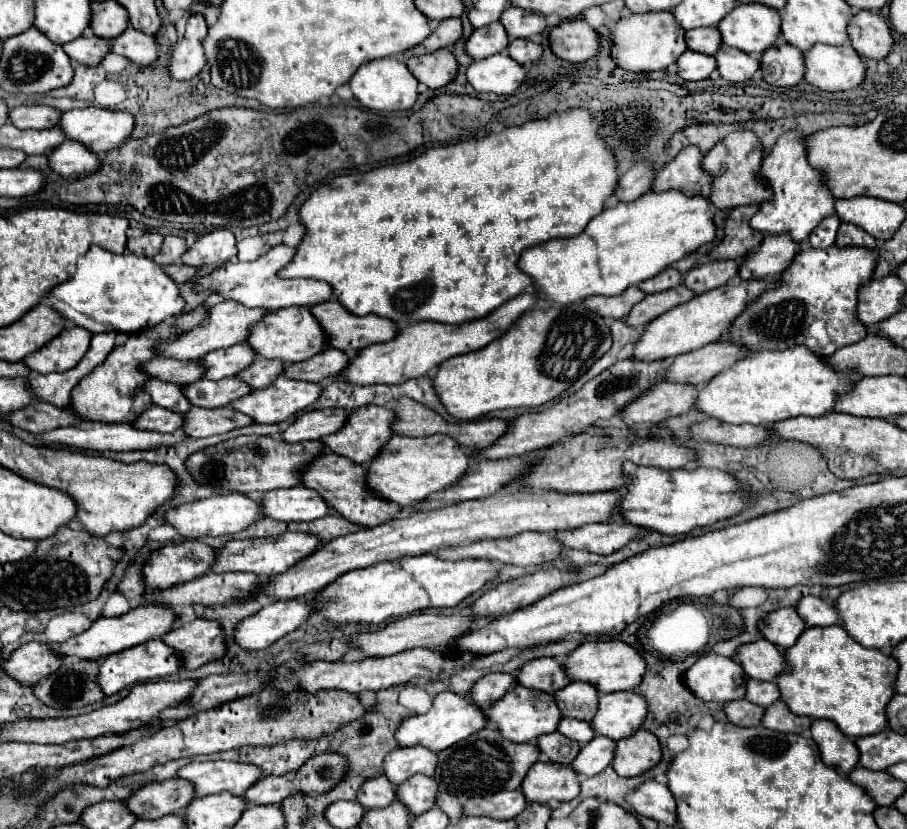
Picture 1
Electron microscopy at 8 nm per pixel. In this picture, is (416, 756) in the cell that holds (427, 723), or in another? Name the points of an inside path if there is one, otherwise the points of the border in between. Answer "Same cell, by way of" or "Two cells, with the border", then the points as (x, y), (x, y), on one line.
Two cells, with the border (400, 746), (412, 747), (413, 745), (422, 745), (423, 747), (430, 748), (431, 751), (438, 752)

